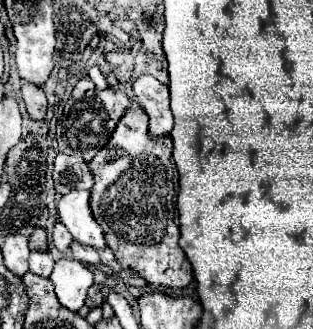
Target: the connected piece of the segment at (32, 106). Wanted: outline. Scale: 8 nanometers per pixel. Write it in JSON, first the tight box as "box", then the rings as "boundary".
{"box":[22,83,46,121],"boundary":[[[22,83],[22,99],[26,103],[26,111],[32,121],[44,121],[46,117],[46,95],[40,87],[32,83]]]}

